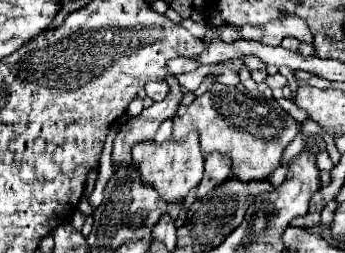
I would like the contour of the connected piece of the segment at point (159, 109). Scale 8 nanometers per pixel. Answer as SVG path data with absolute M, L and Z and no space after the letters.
M168 75L165 82L170 85L170 93L166 95L166 99L146 107L142 111L142 115L130 119L128 125L122 131L118 131L118 135L114 137L114 145L112 145L114 171L120 165L130 165L130 149L136 143L152 141L160 123L166 119L172 119L176 115L176 109L182 101L182 87L180 87L176 75Z

